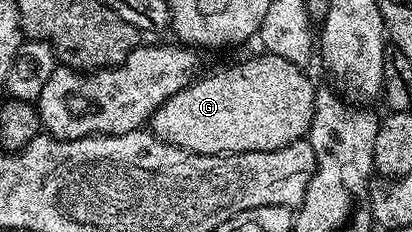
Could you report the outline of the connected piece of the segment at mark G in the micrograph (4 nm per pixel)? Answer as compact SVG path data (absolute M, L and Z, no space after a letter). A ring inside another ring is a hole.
M259 53L253 59L244 59L233 67L224 67L217 75L197 78L174 97L170 97L153 113L150 130L157 139L193 151L199 155L237 155L247 151L273 151L305 138L312 127L316 108L317 88L312 88L303 66L282 57Z

